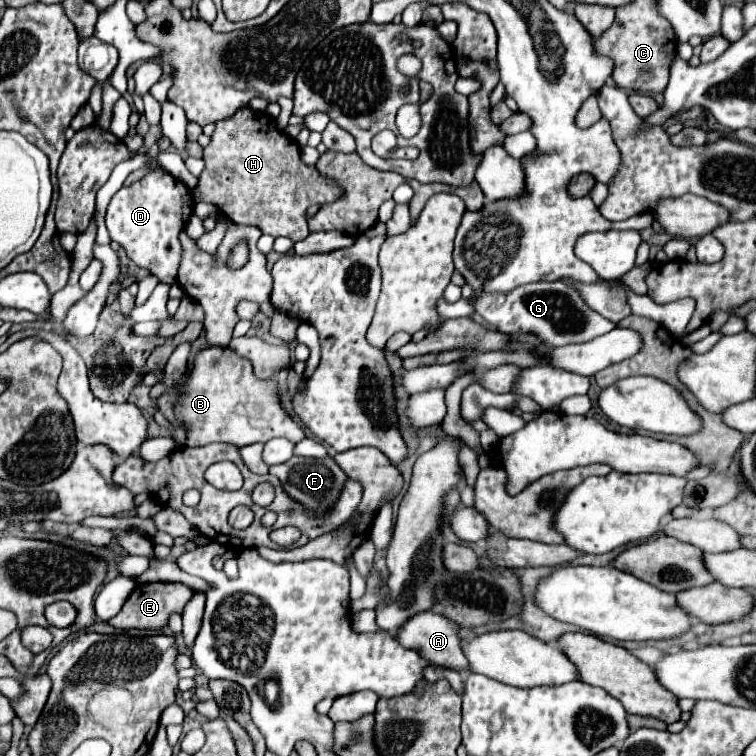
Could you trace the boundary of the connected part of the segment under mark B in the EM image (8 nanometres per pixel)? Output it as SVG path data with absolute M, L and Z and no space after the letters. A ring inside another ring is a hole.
M208 347L202 349L184 375L184 381L178 385L178 397L174 401L174 413L178 423L186 429L186 447L204 447L216 441L232 443L238 447L250 443L266 443L274 437L286 437L292 443L298 443L306 437L304 429L284 411L280 403L280 389L274 379L256 379L248 359L234 353L230 347Z

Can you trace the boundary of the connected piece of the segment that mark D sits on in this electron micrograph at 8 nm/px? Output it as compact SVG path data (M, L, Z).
M152 171L130 187L122 187L112 197L108 209L112 209L112 213L106 213L106 227L112 241L120 243L128 257L132 257L138 267L156 275L160 283L176 283L182 261L182 243L178 235L194 209L190 189L168 173Z

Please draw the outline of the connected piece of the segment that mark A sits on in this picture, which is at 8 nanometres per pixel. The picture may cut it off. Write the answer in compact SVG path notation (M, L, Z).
M420 613L416 617L412 617L412 621L408 621L408 625L404 625L404 629L400 629L400 637L398 643L404 645L406 649L414 649L420 653L420 657L424 657L428 663L444 667L444 669L454 669L454 671L464 671L470 673L468 667L468 659L462 651L462 637L460 637L460 625L444 615L438 613Z

